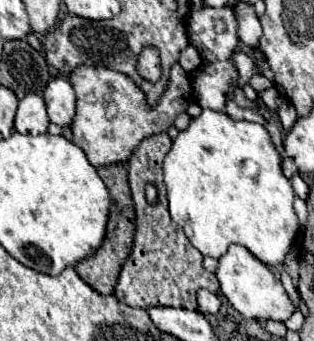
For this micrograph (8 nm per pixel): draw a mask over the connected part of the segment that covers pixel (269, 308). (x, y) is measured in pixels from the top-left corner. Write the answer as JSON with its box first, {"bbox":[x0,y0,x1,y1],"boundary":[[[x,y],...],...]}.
{"bbox":[216,244,296,322],"boundary":[[[232,244],[228,252],[220,258],[216,278],[220,282],[222,294],[246,318],[286,322],[296,310],[292,298],[286,294],[282,282],[272,274],[272,270],[266,264],[262,264],[248,248],[240,244]]]}

